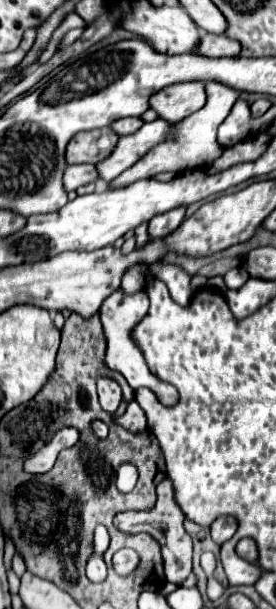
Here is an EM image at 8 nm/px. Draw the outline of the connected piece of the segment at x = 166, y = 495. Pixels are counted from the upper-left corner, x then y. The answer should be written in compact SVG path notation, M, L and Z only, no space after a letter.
M164 479L158 485L158 501L154 509L150 511L124 511L114 517L114 525L124 534L136 534L140 532L150 533L162 547L162 561L164 561L164 575L172 583L182 583L192 573L192 541L190 535L184 529L184 515L178 511L178 503L174 501L174 489L170 485L170 479Z

